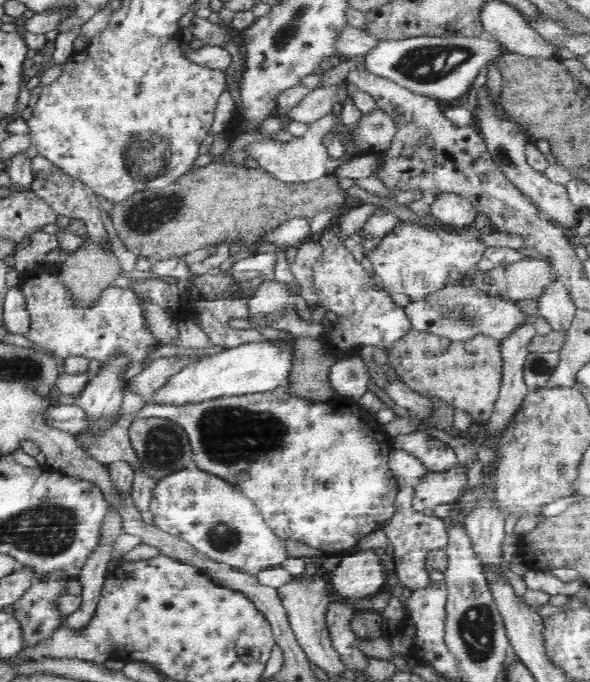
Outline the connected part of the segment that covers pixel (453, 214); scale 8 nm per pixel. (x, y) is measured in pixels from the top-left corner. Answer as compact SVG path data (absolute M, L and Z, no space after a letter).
M442 193L430 202L430 207L430 214L440 223L458 231L470 228L469 224L474 223L478 214L478 210L469 200L456 193Z

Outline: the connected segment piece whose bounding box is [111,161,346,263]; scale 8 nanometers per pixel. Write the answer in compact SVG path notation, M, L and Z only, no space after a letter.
M226 161L222 164L208 164L208 166L202 166L202 168L196 168L196 170L191 170L185 176L182 176L179 180L174 181L170 186L161 189L148 189L144 191L134 192L132 196L126 196L126 200L122 200L120 204L114 204L112 209L111 221L114 224L114 228L120 237L120 241L124 246L136 254L136 256L144 256L144 258L150 259L154 263L159 260L166 260L167 258L177 258L182 255L188 254L193 250L200 250L208 248L210 245L219 246L224 243L228 244L230 242L230 247L233 245L234 240L240 239L244 240L244 244L249 247L253 247L252 242L254 240L260 239L265 233L270 233L277 226L280 226L282 222L290 220L290 218L296 218L296 216L303 216L304 218L311 218L316 216L316 213L322 212L324 208L330 208L334 204L342 204L345 202L346 192L339 186L338 179L336 177L324 176L323 178L318 178L317 180L312 180L310 182L299 182L299 183L289 183L277 180L272 174L266 172L262 168L247 168L243 164L235 165L230 161Z

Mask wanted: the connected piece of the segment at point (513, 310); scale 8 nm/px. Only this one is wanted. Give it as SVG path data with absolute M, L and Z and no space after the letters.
M480 273L474 278L472 286L460 285L462 278L466 275L462 274L458 276L458 280L454 280L454 284L450 282L444 288L431 292L422 299L411 301L405 307L405 313L413 324L413 329L446 338L452 342L464 342L478 335L484 335L501 344L509 334L522 326L531 314L521 309L521 300L490 296L489 292L482 287L483 274Z

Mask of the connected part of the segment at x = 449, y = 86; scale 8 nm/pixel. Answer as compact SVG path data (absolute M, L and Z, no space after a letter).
M485 32L480 36L414 36L402 40L379 40L363 56L365 67L407 88L433 99L451 101L470 92L480 68L504 54L501 42Z

